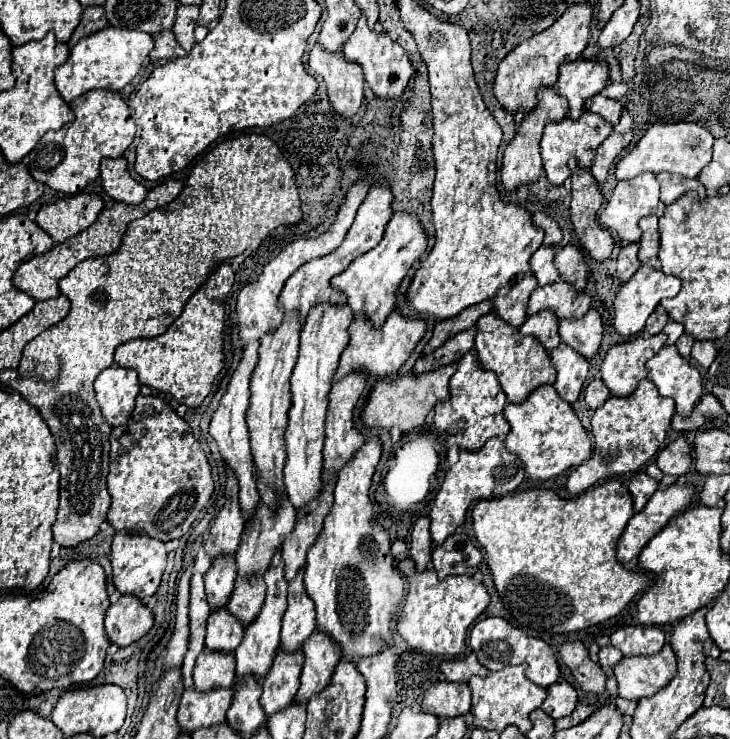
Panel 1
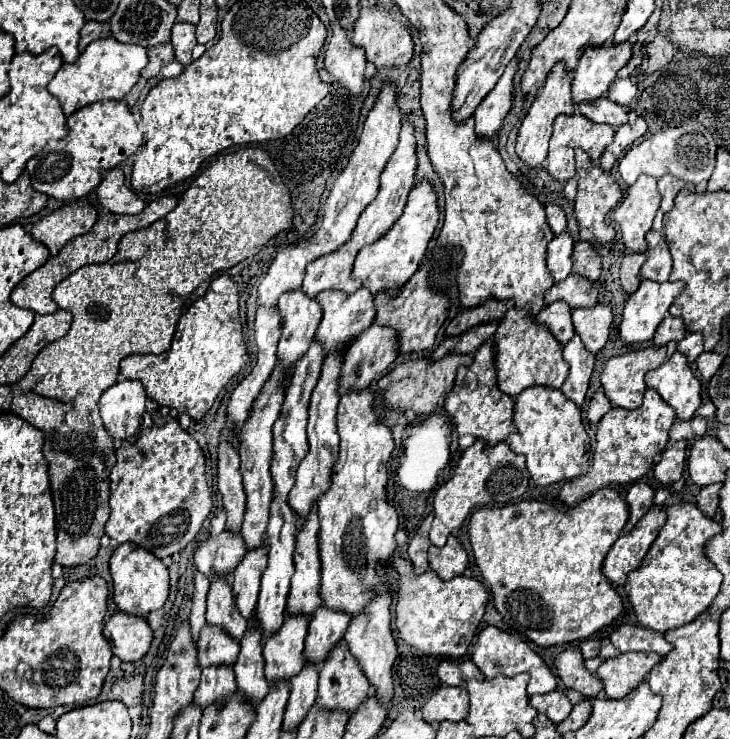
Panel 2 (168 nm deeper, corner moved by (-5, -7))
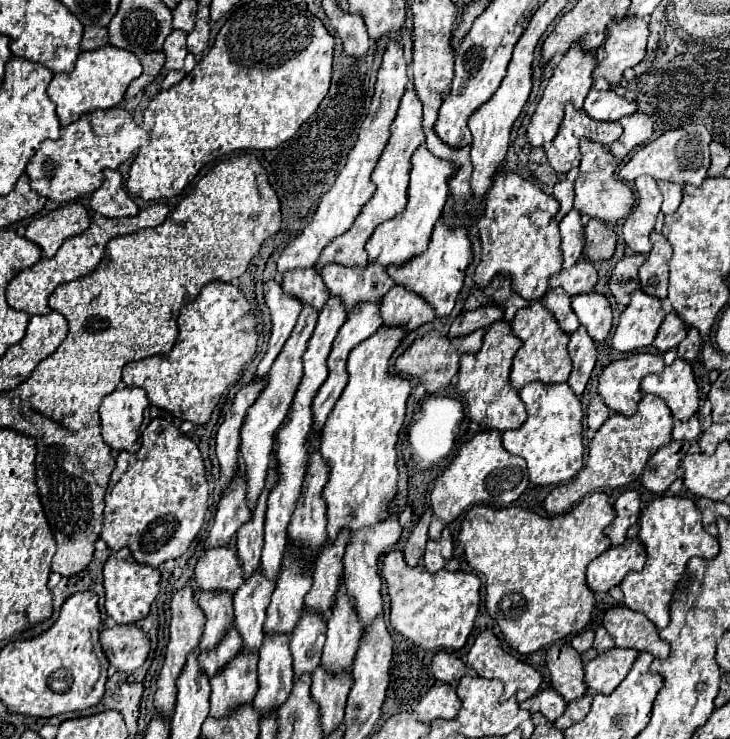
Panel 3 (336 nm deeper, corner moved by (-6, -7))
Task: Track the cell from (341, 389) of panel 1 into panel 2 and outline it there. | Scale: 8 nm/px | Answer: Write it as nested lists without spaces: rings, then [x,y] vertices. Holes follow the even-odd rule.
[[[372,324],[364,330],[344,358],[338,394],[364,390],[396,360],[396,332],[386,326]]]

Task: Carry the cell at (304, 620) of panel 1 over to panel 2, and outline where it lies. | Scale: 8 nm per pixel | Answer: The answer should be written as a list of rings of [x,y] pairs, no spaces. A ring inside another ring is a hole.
[[[312,508],[304,528],[298,532],[296,536],[296,550],[294,550],[294,564],[296,564],[296,572],[292,576],[292,584],[290,584],[290,594],[288,594],[288,614],[306,614],[308,618],[312,616],[312,612],[316,612],[316,608],[320,608],[322,600],[318,596],[320,590],[320,556],[318,556],[318,510]]]

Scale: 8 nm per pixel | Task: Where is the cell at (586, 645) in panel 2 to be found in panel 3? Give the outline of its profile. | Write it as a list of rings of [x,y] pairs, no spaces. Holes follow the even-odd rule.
[[[583,630],[579,634],[575,634],[571,638],[571,646],[577,650],[577,652],[585,652],[593,646],[594,632],[592,630]]]

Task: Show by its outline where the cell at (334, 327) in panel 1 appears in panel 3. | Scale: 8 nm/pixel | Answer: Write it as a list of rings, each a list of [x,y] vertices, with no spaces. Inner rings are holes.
[[[369,262],[365,268],[341,268],[341,264],[329,264],[321,276],[329,292],[343,300],[347,312],[351,312],[357,302],[381,300],[395,286],[381,264]]]

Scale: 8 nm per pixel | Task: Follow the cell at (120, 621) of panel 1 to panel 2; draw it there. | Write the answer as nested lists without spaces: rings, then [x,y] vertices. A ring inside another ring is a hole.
[[[116,612],[104,626],[106,638],[114,644],[112,652],[122,662],[140,660],[150,644],[152,644],[152,630],[142,616],[128,616],[126,612]]]

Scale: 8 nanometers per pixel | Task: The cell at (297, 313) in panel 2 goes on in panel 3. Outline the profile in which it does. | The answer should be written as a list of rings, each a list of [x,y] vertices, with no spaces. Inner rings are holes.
[[[315,268],[285,272],[281,286],[303,304],[311,304],[315,310],[321,310],[329,298],[329,290],[325,288],[325,282]]]

